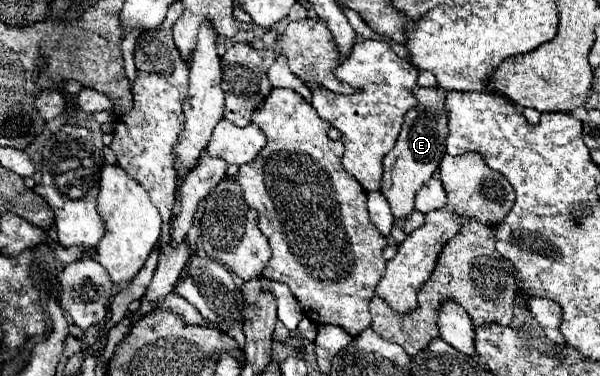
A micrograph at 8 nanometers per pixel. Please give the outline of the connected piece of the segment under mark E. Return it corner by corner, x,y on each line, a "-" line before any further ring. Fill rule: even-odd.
440,86
412,88
418,104
410,108
404,116
402,132
396,140
396,146
384,156
384,178
380,192
388,198
396,222
402,222
414,210
414,196
432,174
438,170
440,158
446,154
446,136
448,136
448,112
446,112
446,90

